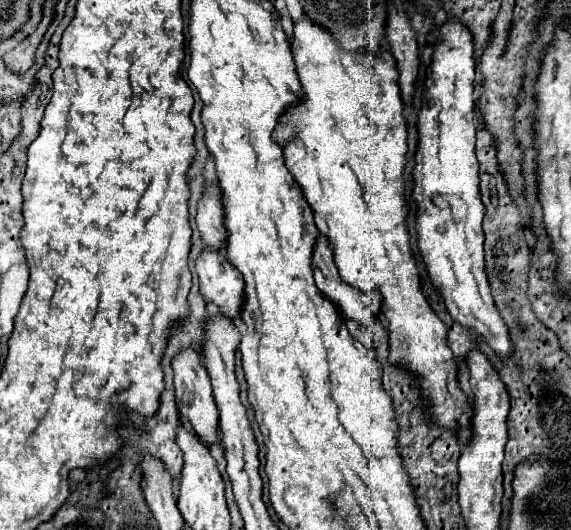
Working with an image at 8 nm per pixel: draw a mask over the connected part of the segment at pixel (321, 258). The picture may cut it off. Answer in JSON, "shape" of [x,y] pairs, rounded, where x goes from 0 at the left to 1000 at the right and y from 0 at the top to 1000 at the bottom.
{"shape":[[[567,443],[557,447],[550,470],[550,526],[553,542],[595,579],[609,606],[623,606],[634,617],[644,617],[662,602],[669,587],[665,557],[637,553],[595,526],[585,477],[574,466],[574,447]]]}

